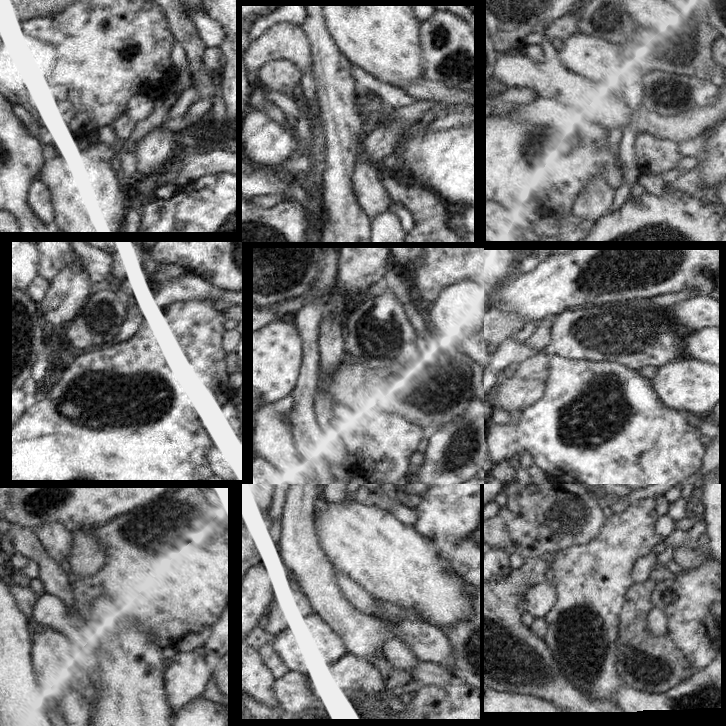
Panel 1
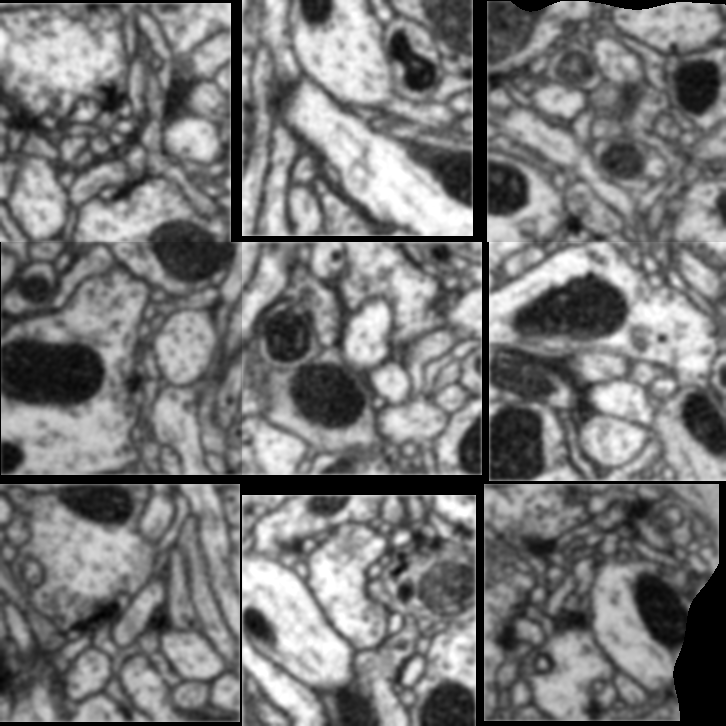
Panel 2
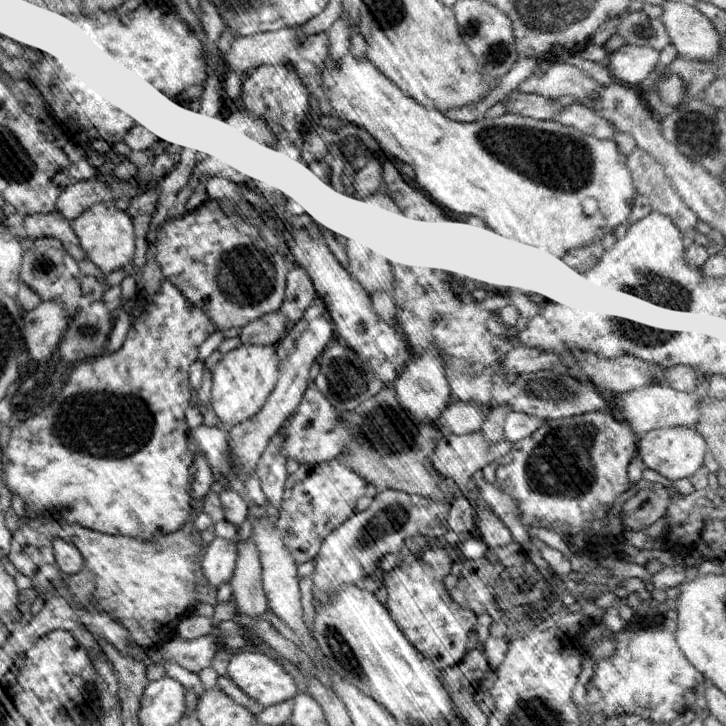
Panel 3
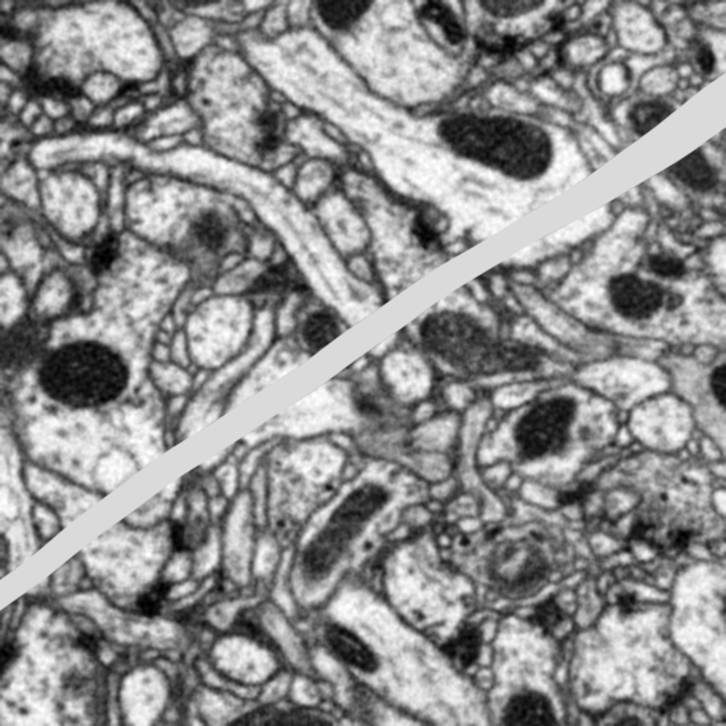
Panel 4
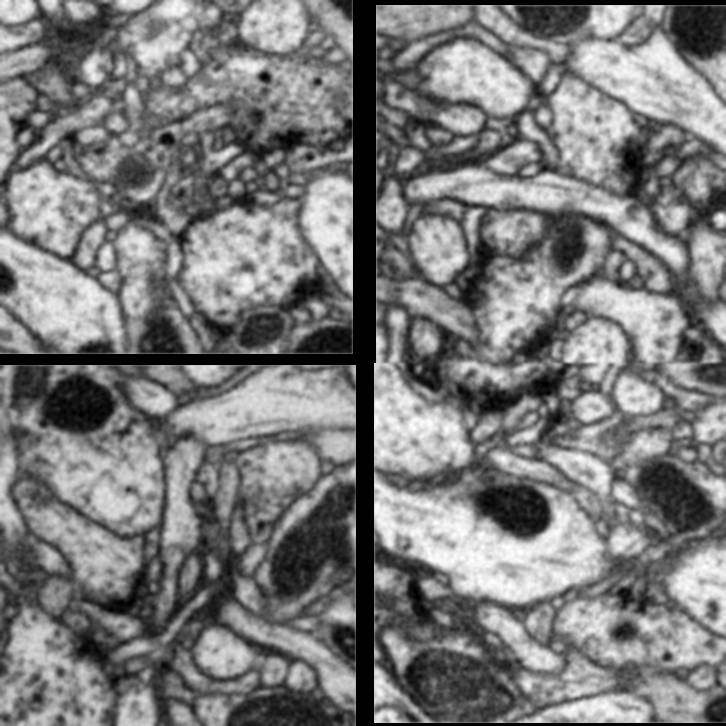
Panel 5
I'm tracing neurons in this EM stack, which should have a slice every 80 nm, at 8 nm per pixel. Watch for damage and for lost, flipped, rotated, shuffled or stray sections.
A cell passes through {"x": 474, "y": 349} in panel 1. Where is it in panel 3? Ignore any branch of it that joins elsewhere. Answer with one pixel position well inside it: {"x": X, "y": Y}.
{"x": 459, "y": 418}

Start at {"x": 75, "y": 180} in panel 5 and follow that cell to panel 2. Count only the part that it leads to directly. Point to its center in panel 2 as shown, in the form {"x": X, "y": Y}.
{"x": 339, "y": 569}

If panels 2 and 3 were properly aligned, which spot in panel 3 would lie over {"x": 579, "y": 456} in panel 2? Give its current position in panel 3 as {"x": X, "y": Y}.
{"x": 635, "y": 470}

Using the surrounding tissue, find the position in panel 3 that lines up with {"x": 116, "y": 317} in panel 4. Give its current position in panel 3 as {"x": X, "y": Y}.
{"x": 147, "y": 365}

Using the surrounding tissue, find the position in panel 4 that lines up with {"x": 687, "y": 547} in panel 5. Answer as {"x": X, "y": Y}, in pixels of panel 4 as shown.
{"x": 706, "y": 219}

